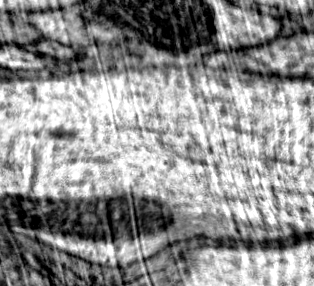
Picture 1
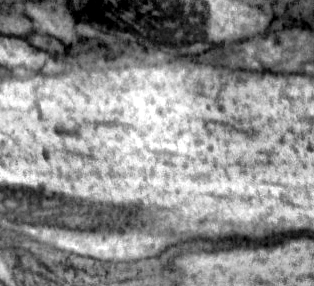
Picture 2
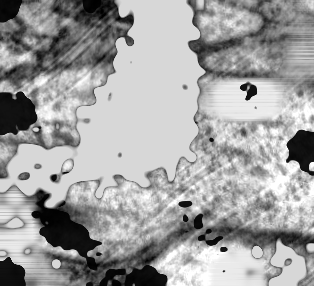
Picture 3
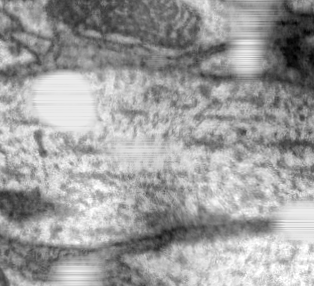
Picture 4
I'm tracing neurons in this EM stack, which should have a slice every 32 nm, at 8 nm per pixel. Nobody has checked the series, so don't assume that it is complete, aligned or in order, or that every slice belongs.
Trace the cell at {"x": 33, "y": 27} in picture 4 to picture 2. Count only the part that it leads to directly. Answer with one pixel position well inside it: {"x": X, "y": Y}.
{"x": 54, "y": 17}

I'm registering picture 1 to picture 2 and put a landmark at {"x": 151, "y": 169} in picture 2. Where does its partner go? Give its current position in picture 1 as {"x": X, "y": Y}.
{"x": 150, "y": 167}

